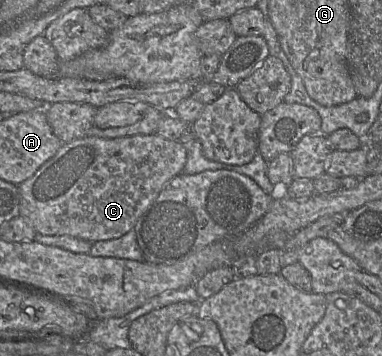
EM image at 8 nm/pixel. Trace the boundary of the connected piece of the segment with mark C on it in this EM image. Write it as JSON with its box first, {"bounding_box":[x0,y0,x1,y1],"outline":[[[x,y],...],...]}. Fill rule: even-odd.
{"bounding_box":[18,134,187,243],"outline":[[[157,134],[113,139],[85,136],[63,144],[32,177],[18,185],[19,216],[42,235],[68,235],[91,243],[117,239],[134,228],[166,184],[182,173],[186,161],[187,150],[179,141],[167,140]]]}

